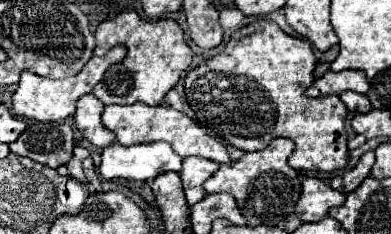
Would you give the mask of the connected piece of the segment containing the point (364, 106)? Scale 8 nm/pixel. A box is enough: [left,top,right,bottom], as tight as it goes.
[340,92,372,114]

